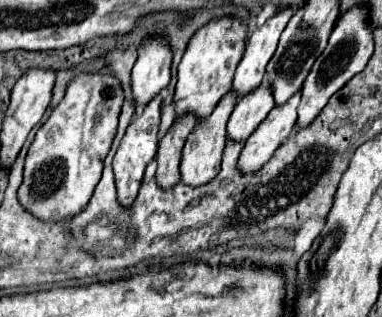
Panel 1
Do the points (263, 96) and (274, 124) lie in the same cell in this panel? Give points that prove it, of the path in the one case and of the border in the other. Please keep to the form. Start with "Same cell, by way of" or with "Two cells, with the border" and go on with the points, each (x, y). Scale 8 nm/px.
Two cells, with the border (245, 142), (255, 132), (259, 123), (267, 118), (269, 111), (276, 104)

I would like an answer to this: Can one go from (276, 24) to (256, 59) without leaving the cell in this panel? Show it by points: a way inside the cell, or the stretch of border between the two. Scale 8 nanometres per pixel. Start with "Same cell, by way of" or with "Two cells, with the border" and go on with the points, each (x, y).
Same cell, by way of (258, 44)

